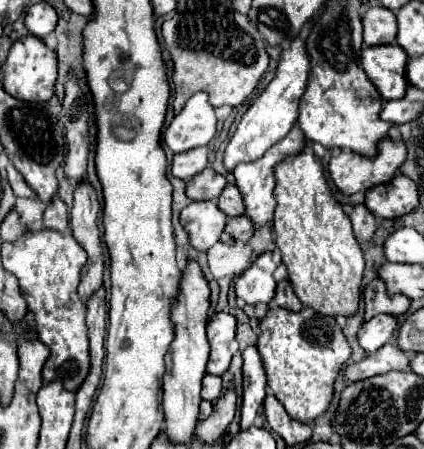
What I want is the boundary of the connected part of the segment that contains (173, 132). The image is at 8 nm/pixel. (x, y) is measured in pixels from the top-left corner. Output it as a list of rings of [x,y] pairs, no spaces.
[[[197,92],[165,130],[165,144],[173,152],[187,152],[191,148],[205,146],[215,136],[215,126],[217,118],[207,100],[207,92]]]

